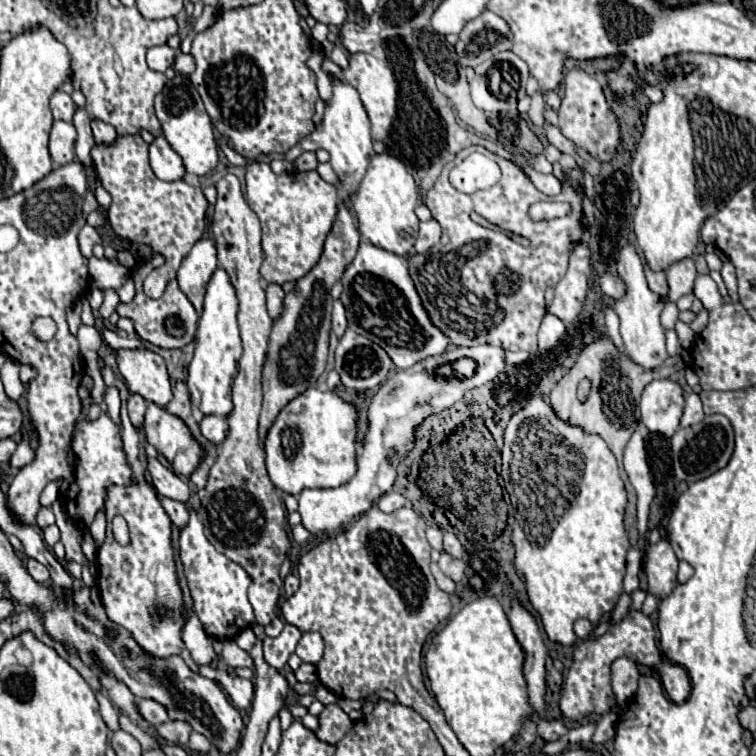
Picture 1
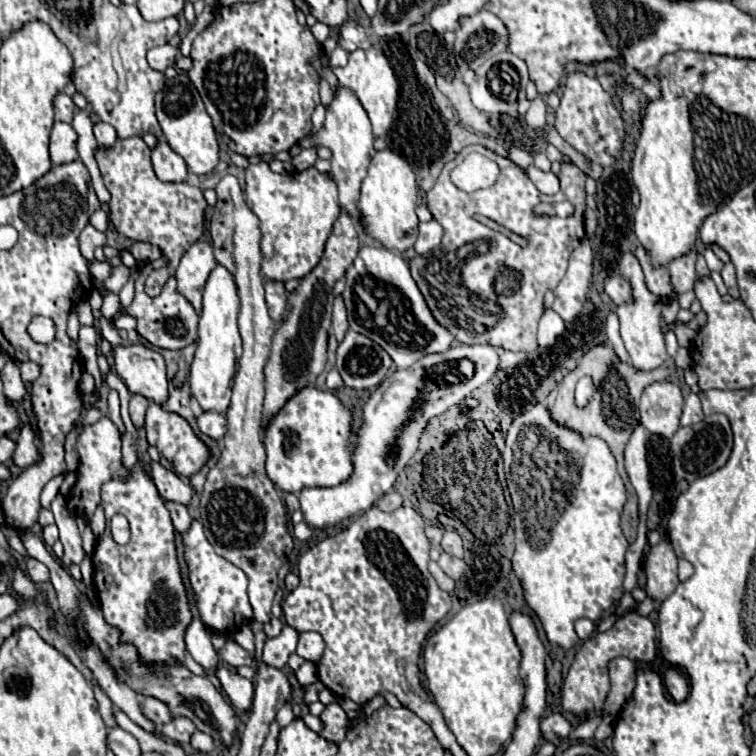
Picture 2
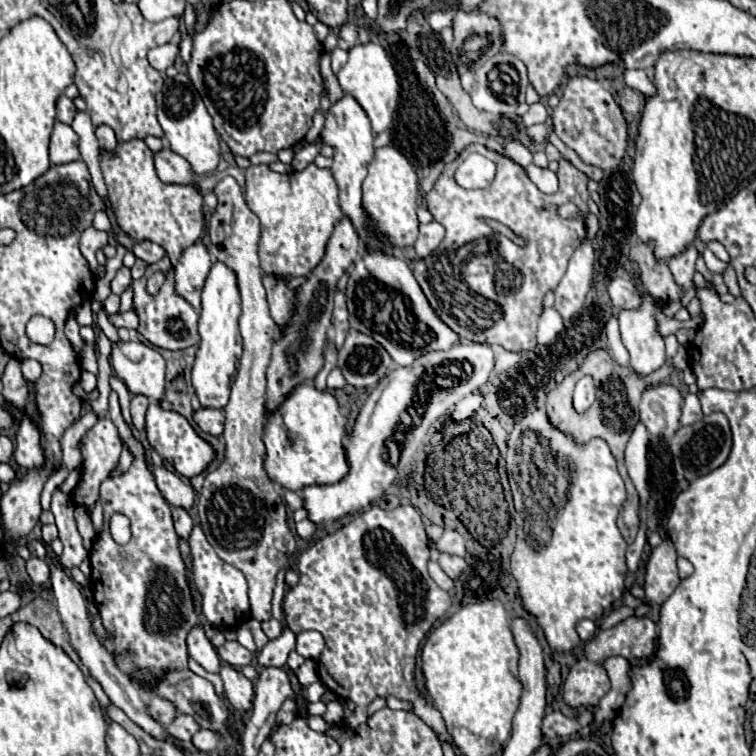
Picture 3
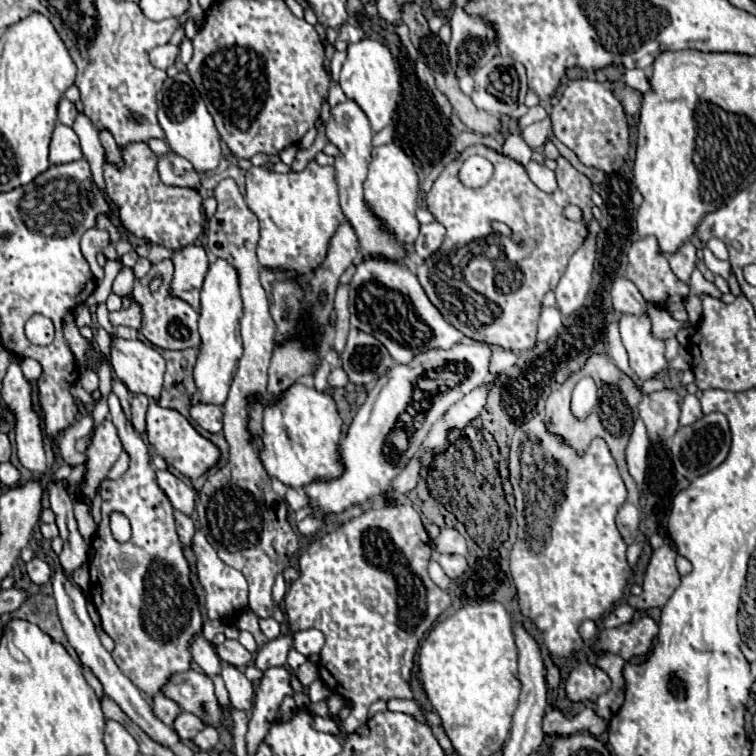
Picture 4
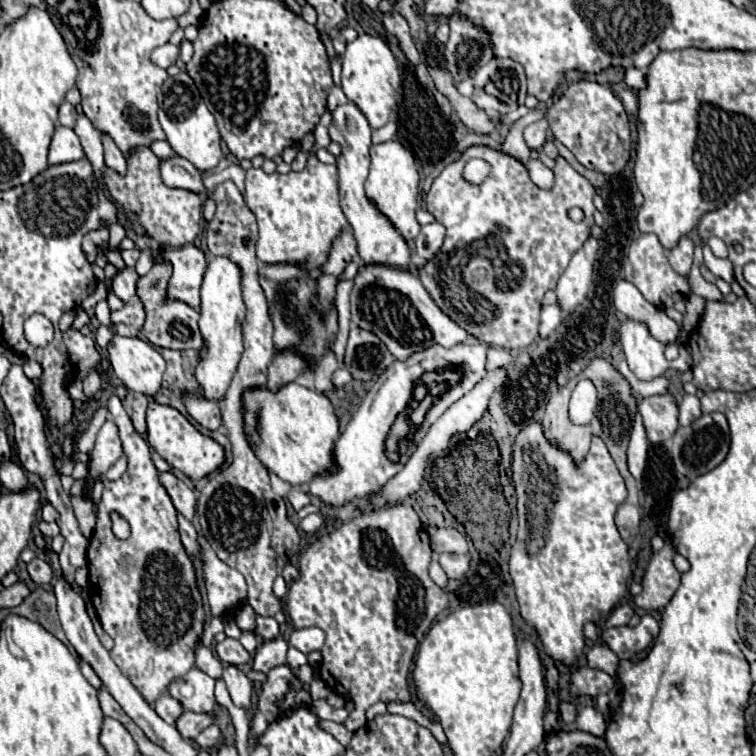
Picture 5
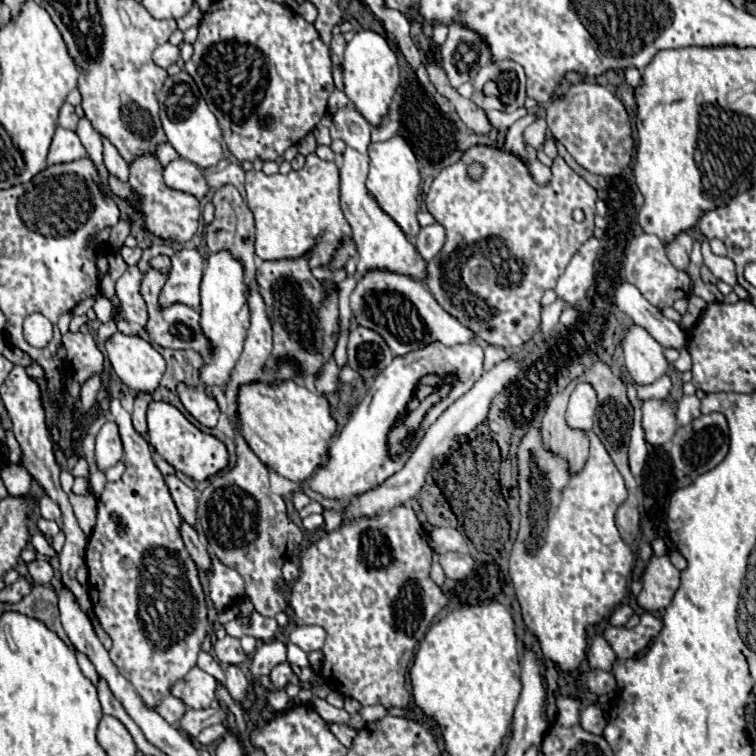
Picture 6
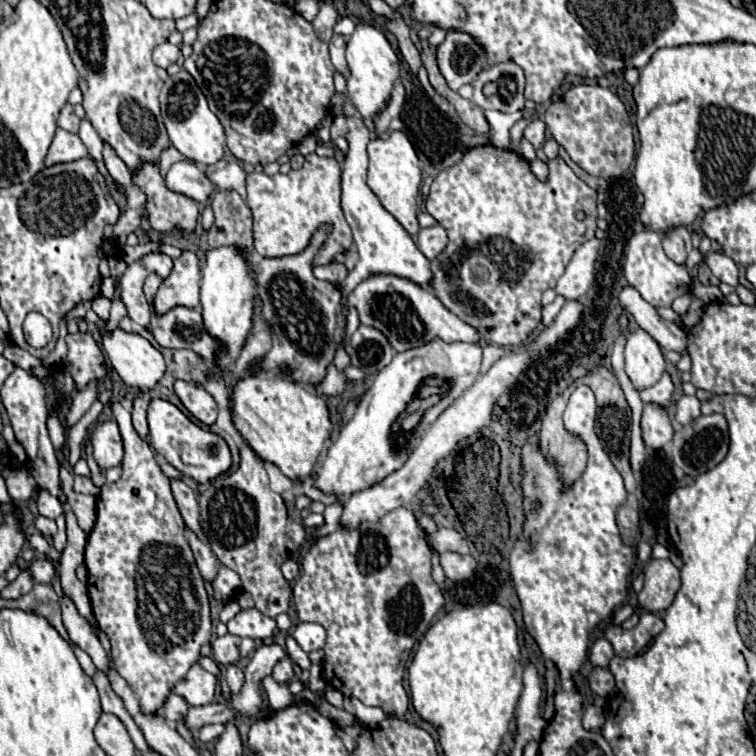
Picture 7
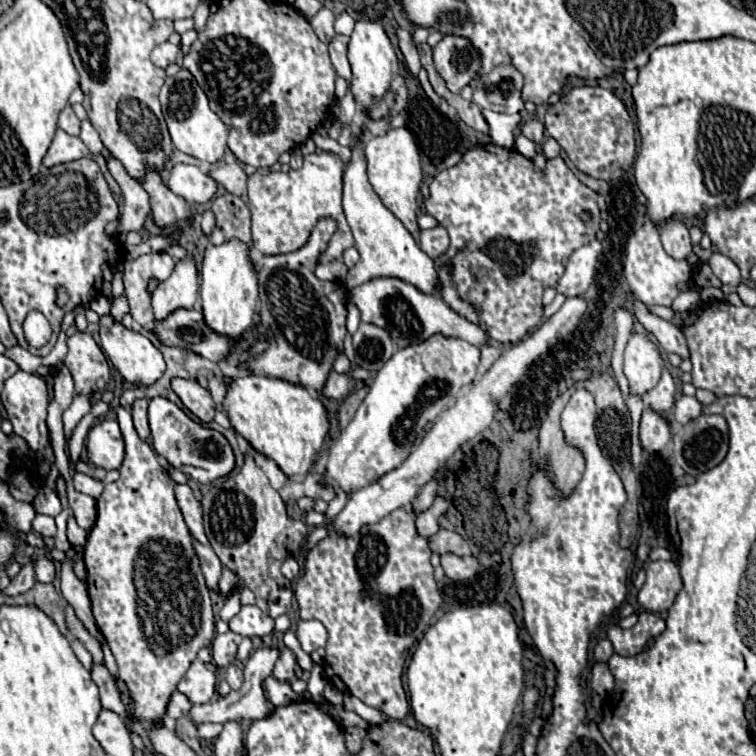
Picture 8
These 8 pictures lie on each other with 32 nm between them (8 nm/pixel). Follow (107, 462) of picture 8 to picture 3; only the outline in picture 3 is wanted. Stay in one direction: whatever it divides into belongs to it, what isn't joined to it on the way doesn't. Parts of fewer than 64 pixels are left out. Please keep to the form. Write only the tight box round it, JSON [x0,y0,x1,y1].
[70,418,122,512]

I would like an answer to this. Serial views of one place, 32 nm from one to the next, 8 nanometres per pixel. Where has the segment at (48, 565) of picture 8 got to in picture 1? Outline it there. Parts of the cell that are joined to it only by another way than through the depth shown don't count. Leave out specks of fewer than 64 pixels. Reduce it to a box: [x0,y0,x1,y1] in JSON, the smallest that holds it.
[26,560,50,582]

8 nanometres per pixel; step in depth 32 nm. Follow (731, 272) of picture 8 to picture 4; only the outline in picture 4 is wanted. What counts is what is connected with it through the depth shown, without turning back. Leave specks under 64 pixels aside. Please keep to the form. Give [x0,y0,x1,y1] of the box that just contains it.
[704,248,730,278]

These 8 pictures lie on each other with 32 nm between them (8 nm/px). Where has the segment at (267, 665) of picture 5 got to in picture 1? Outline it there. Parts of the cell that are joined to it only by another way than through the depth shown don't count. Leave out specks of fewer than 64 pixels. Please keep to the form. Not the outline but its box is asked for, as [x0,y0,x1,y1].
[262,624,302,668]

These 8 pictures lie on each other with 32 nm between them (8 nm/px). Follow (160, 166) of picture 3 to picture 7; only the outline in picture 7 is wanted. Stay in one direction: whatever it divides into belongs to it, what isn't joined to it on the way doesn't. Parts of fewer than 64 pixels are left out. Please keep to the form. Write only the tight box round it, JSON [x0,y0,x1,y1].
[166,160,214,202]

